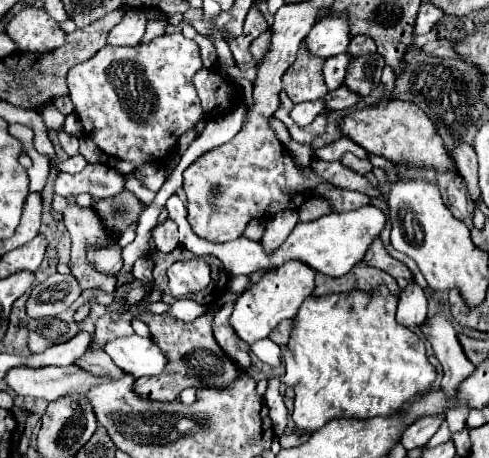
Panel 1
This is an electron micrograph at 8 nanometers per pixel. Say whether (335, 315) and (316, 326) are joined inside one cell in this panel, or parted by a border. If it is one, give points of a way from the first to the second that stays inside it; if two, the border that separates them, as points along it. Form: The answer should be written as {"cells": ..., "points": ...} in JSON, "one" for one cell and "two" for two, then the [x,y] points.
{"cells":"one","points":[[325,319]]}

